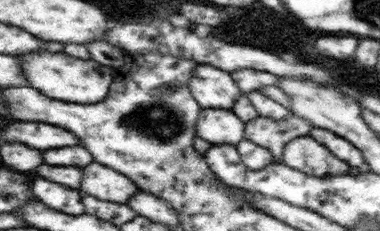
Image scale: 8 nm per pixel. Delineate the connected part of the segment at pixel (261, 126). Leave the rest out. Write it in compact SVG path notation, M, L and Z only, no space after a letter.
M295 114L283 120L259 116L245 122L245 140L252 141L273 153L274 163L282 163L283 147L299 136L307 136L313 125Z

